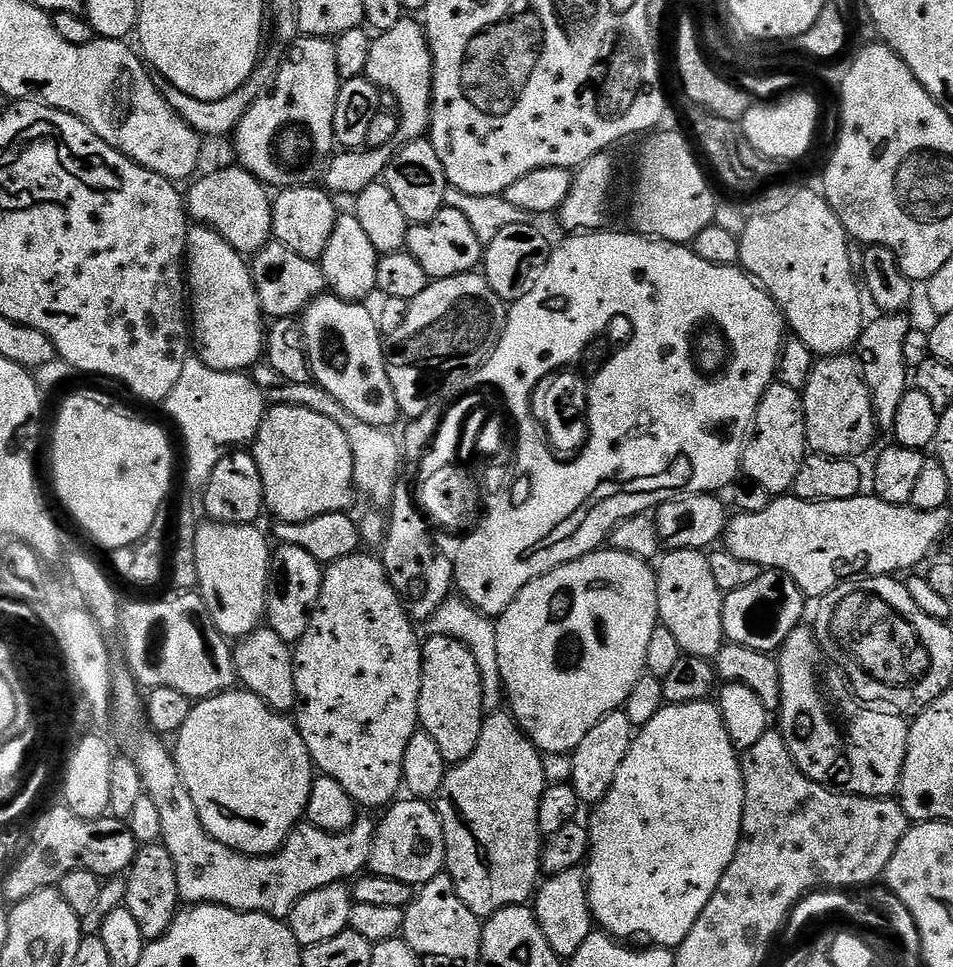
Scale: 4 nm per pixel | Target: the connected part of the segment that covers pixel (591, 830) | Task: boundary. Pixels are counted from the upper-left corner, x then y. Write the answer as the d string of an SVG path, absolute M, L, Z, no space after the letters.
M703 700L690 704L665 704L646 722L646 726L633 735L632 745L622 758L622 766L618 766L618 774L614 774L614 782L600 803L591 809L592 821L587 821L588 858L586 861L586 881L588 883L588 905L592 911L593 921L607 935L620 942L639 946L647 950L654 948L679 948L680 943L690 934L694 922L698 922L698 914L706 910L706 902L718 890L718 882L722 882L722 874L730 866L737 846L740 845L742 830L742 814L744 813L744 769L738 750L730 742L730 734L726 734L726 722L722 722L722 714L715 703Z

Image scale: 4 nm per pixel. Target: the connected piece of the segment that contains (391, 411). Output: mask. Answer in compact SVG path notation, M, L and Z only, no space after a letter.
M321 294L304 309L302 313L302 321L304 320L304 325L301 326L299 335L302 337L302 343L304 346L304 353L308 355L308 362L312 369L312 380L315 383L319 384L324 391L331 394L334 399L338 402L342 402L342 406L346 406L346 410L350 410L350 414L354 414L354 418L359 420L364 420L368 424L373 424L379 428L391 429L393 427L392 423L396 419L401 419L402 413L400 407L398 406L398 398L394 398L394 386L390 383L390 376L388 374L388 364L387 364L387 353L386 353L386 344L382 339L380 328L377 324L377 317L374 315L373 309L372 312L360 302L353 302L350 300L342 300L339 296L334 296L331 294Z

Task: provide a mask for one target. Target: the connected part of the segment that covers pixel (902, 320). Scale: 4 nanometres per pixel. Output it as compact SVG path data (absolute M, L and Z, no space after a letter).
M880 314L877 317L877 320L869 319L865 323L864 333L860 335L854 352L858 357L860 373L864 376L864 385L870 392L876 427L890 430L898 414L898 405L910 390L910 369L902 349L906 343L906 334L913 332L914 324L911 324L904 314Z

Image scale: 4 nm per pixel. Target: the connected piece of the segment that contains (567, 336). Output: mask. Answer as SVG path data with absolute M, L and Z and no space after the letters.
M586 232L572 234L560 245L551 249L542 274L538 274L538 282L534 282L534 290L521 300L515 301L507 309L504 322L504 332L500 336L498 346L484 363L482 375L492 384L500 384L504 392L508 392L508 400L512 400L512 408L516 408L516 416L526 418L528 407L528 388L536 384L537 378L542 378L548 368L556 368L563 360L572 360L576 352L580 352L580 344L592 336L592 332L600 332L604 328L604 320L608 316L616 316L616 312L624 312L624 316L632 316L632 324L636 324L636 344L624 352L617 360L612 360L608 368L604 368L604 376L596 380L594 393L594 415L592 416L592 444L588 452L584 452L584 460L580 464L572 464L572 468L560 468L560 464L552 464L550 454L538 454L535 446L525 448L522 454L522 465L504 490L504 496L495 500L491 514L483 514L478 523L467 533L468 544L464 544L454 555L454 588L463 599L467 600L482 616L498 618L514 602L514 598L530 582L542 578L550 570L563 564L574 562L586 554L603 549L613 530L626 518L643 516L651 513L657 506L668 500L677 499L685 493L690 496L701 494L716 494L728 483L741 475L744 458L744 441L750 435L752 420L756 417L758 402L762 402L762 394L776 380L776 363L780 357L780 347L786 339L786 321L780 307L772 301L771 296L739 266L714 266L693 252L691 247L683 244L668 243L665 240L651 239L629 232Z

